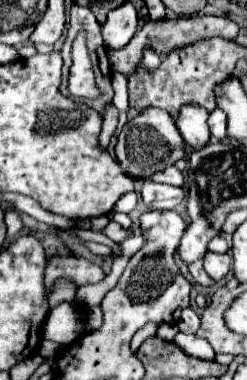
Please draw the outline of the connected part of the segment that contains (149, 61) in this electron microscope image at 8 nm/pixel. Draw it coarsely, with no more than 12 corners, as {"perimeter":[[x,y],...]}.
{"perimeter":[[147,49],[141,65],[155,71],[161,65],[161,57]]}

